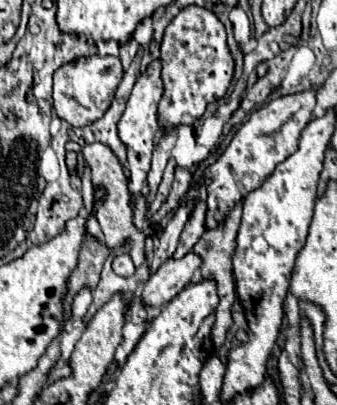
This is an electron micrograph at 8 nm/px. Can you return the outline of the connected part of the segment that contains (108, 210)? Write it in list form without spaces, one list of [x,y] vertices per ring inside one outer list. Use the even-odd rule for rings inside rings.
[[[93,142],[93,144],[87,144],[81,148],[81,154],[85,156],[87,164],[91,166],[91,178],[93,178],[93,186],[99,188],[99,186],[105,186],[107,188],[107,196],[105,196],[105,204],[97,210],[97,220],[101,224],[101,230],[105,234],[105,244],[107,248],[115,248],[117,244],[121,244],[124,240],[130,242],[129,255],[133,261],[135,267],[139,267],[145,262],[143,248],[145,244],[145,238],[149,234],[155,234],[161,230],[159,224],[153,224],[145,230],[138,231],[132,222],[132,210],[129,206],[130,195],[128,191],[128,179],[123,174],[123,168],[117,160],[117,156],[113,154],[113,150],[101,142]],[[119,226],[119,230],[117,230]]]

